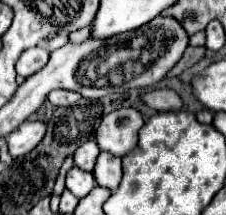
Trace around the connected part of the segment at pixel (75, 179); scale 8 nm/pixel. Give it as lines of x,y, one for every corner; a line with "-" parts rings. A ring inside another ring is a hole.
71,167
69,171
67,171
67,179
65,179
65,185
67,185
67,189
75,195
75,197
85,197
85,195
89,195
89,191
97,185
95,183
95,177
93,177
93,173
89,173
89,171
83,171
83,169
79,169
79,167

